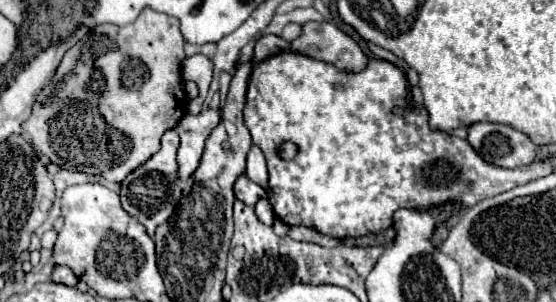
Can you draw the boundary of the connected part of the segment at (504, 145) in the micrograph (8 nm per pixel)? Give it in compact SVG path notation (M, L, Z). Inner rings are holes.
M502 123L470 125L468 143L486 163L504 169L528 165L536 157L536 145L522 131Z

